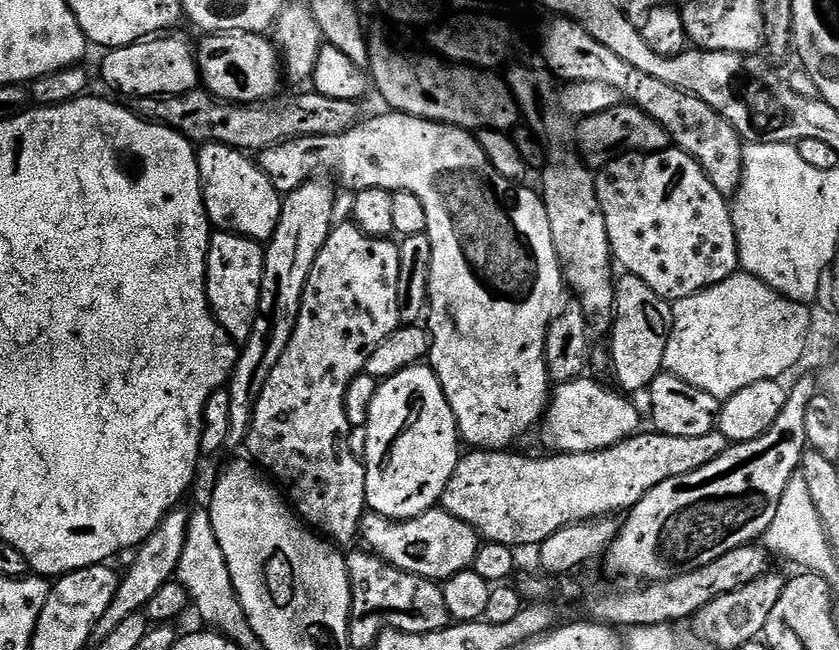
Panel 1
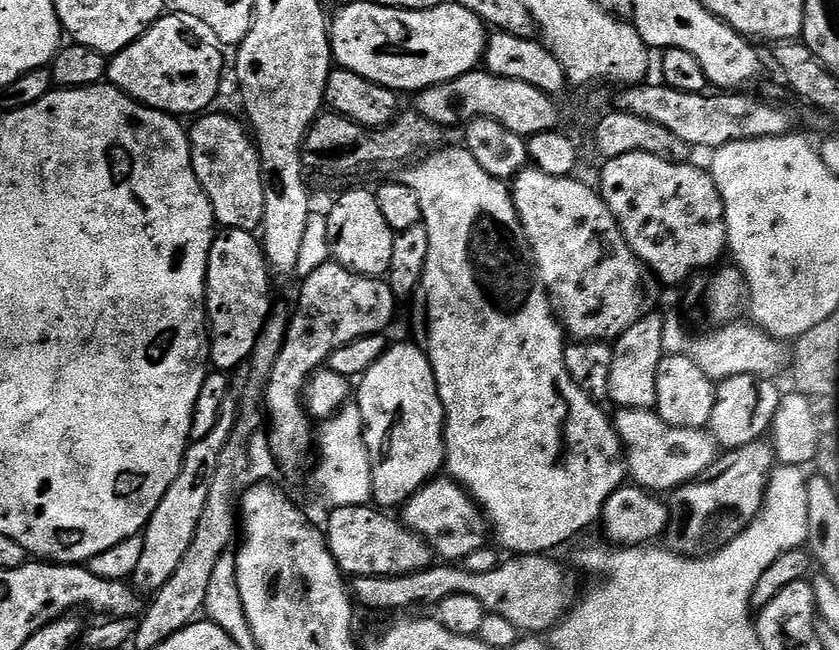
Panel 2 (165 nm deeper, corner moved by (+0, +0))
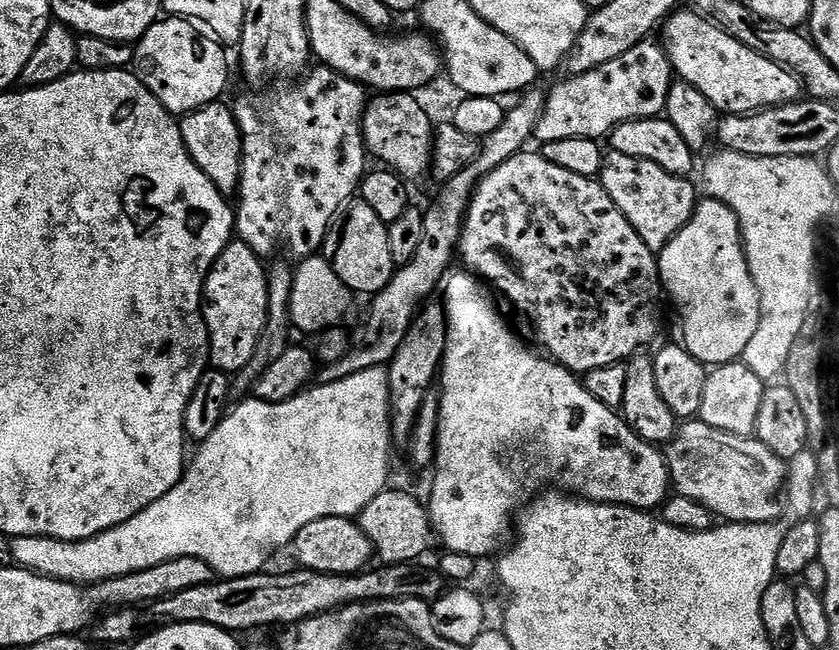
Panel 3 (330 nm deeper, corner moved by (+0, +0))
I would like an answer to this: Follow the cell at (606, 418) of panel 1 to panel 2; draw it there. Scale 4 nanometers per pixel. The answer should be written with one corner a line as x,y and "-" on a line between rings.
622,408
615,413
616,433
620,436
620,447
626,457
626,468
637,485
648,489
653,494
668,494
684,484
690,484
705,475
708,467
718,458
718,445
712,438
711,431
703,428
686,430
682,426
670,426
662,422
655,410
646,408

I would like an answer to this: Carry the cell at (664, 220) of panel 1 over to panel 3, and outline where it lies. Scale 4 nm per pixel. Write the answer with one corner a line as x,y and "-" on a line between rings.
609,151
598,179
606,194
610,194
614,206
622,210
626,222
634,226
638,238
657,254
679,234
682,226
690,222
698,203
698,188
695,183
691,184
691,179
670,174
662,170
662,166
654,166
654,162
630,158
630,154

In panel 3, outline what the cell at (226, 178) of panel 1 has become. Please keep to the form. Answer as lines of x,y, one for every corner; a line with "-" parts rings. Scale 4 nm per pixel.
224,102
209,104
197,112
187,113
179,121
180,133
184,139
186,150
190,158
218,186
218,190
225,194
232,194
239,189
240,171
242,170
242,154
244,153
244,140
240,137
240,127
236,121
236,113

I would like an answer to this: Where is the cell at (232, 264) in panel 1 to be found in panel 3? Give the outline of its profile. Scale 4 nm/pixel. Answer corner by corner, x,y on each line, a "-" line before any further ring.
238,238
228,241
222,254
212,264
207,278
204,280
204,295
202,297
204,327
208,329
208,355
213,369
229,374
241,372
254,358
254,350
258,346
260,336
268,321
268,274
265,261
246,242

